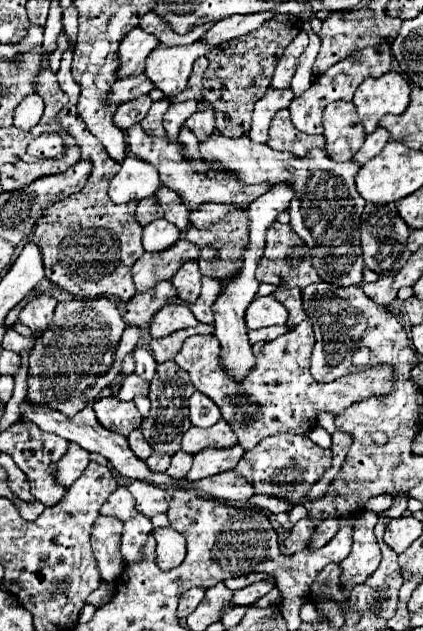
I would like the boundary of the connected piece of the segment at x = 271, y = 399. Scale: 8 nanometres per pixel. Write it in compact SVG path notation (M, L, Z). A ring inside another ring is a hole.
M308 319L292 327L288 333L276 337L274 341L254 343L252 351L256 365L250 369L244 381L236 381L220 365L220 343L214 335L188 337L174 361L190 373L196 389L218 405L224 419L234 429L238 443L248 451L262 439L276 433L306 435L314 427L316 417L322 411L340 415L354 401L362 401L370 395L386 395L390 391L390 367L369 368L329 383L314 381L308 369L314 343L312 323ZM250 399L254 399L256 403L252 403Z

